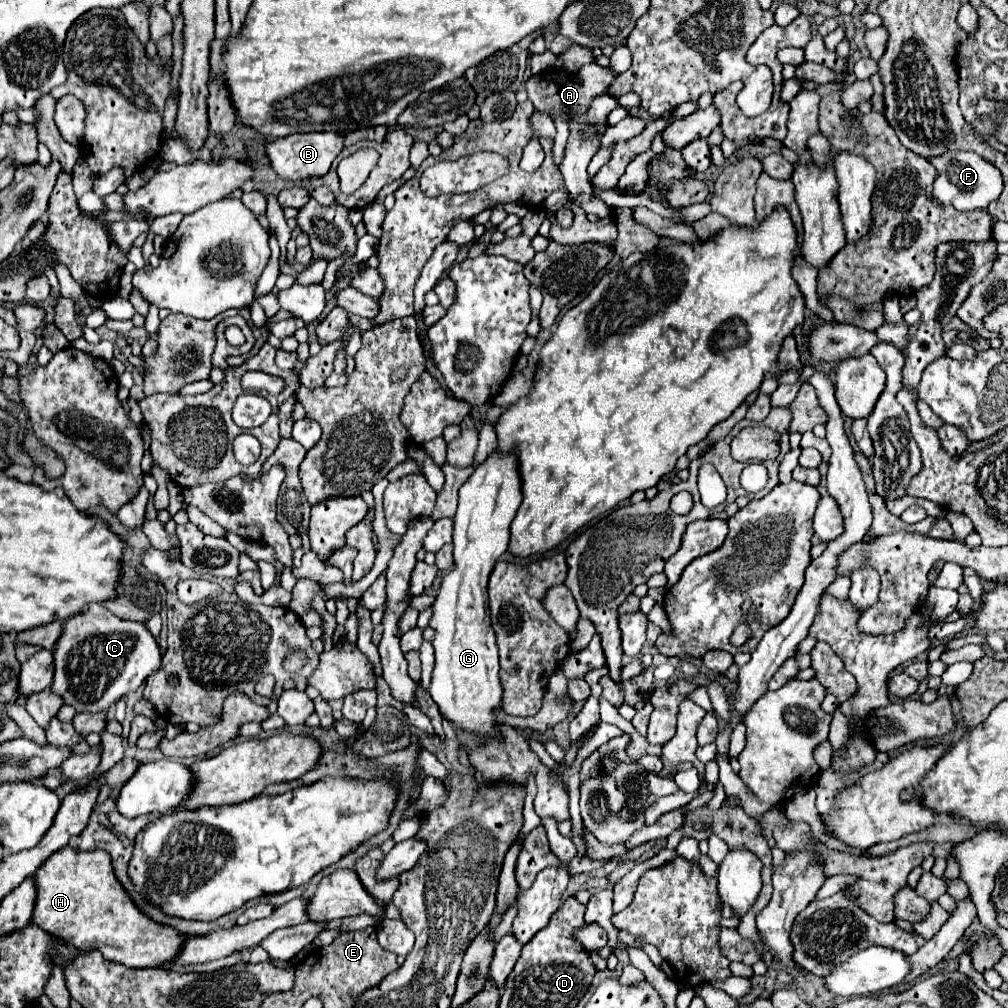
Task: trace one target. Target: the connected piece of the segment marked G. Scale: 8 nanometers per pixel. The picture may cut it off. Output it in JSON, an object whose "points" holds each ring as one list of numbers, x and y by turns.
{"points":[[493,450,459,490,459,508,453,530,455,568,443,578,429,620,429,626,435,628,435,668,429,686,431,698,447,720,485,736,495,734,493,708,501,706,501,682,497,676,499,656,495,632,489,622,487,580,499,556,509,548,509,526,521,500,523,490,517,454]]}

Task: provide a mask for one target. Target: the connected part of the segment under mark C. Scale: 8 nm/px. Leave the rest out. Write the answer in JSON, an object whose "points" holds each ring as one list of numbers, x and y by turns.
{"points":[[91,604,85,612,79,616,73,616,65,620,63,632,53,648,53,666,55,676,51,690,65,700,65,704,73,706,77,712,107,712,111,704,125,698,129,692,135,692,151,674,155,674,161,668,161,650,155,642,155,638,149,634,145,624,121,620,115,614,111,614,101,604]]}

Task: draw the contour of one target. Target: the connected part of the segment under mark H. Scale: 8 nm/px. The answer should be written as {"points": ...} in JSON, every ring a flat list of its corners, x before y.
{"points":[[65,846,37,870,35,882,37,902,31,920,59,940,71,942,77,950,97,948,105,960,129,968,147,968,171,966,185,944,185,934,155,922,137,908,117,880,111,856,105,850,75,852,71,846]]}

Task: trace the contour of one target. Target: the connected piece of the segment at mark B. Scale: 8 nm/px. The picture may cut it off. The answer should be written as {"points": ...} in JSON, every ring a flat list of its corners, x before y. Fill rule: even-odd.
{"points":[[309,132,309,134,291,134,285,138,275,138,267,144,267,156,271,160,273,170,289,180,303,180,313,176,323,176,329,172,333,160,343,150,345,132]]}

